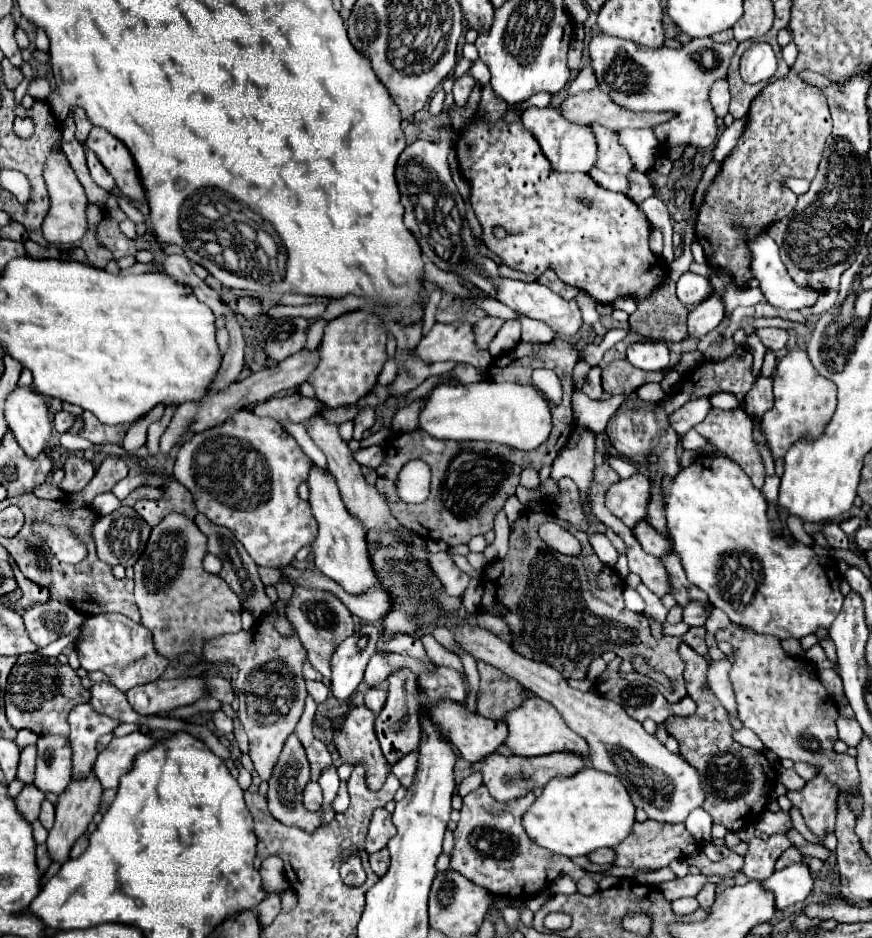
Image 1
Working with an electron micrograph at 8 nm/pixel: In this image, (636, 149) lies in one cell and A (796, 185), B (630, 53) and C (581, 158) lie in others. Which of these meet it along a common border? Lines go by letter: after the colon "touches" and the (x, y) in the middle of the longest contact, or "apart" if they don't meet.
A: apart
B: touches (657, 140)
C: apart

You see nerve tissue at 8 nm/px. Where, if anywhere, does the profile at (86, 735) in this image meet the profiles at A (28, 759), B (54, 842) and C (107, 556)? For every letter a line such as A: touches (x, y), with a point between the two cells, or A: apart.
A: apart
B: touches (82, 777)
C: apart

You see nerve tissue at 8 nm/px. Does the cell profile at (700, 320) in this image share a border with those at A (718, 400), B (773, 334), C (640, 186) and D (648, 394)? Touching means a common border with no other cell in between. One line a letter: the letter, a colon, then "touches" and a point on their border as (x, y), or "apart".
A: apart
B: apart
C: apart
D: apart

